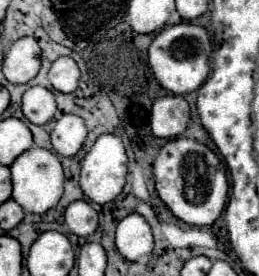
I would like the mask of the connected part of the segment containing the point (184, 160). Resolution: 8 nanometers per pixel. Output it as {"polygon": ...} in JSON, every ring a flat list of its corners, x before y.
{"polygon":[[172,139,160,149,154,161,154,179,158,197,178,219,188,225,212,225,220,217,228,199,226,167,212,149,192,139]]}

